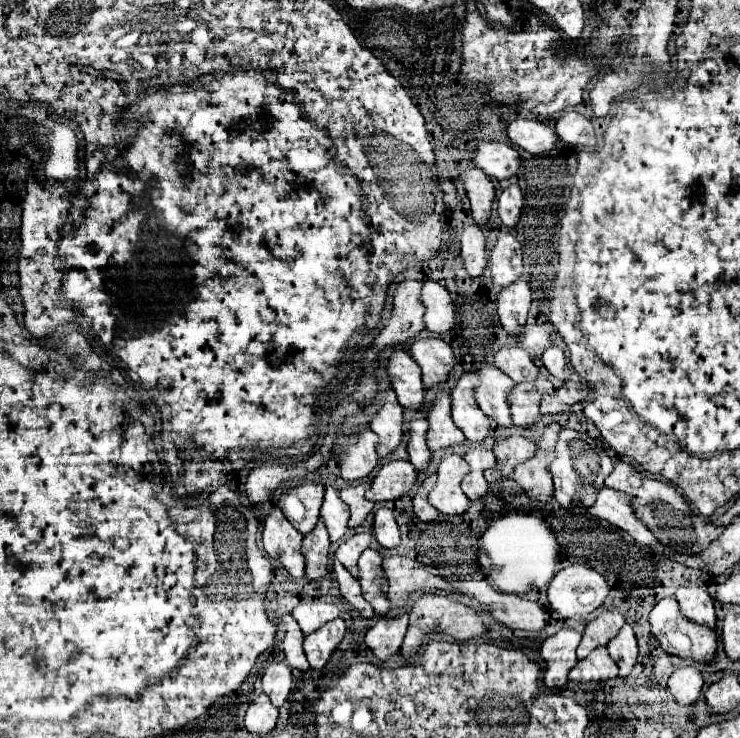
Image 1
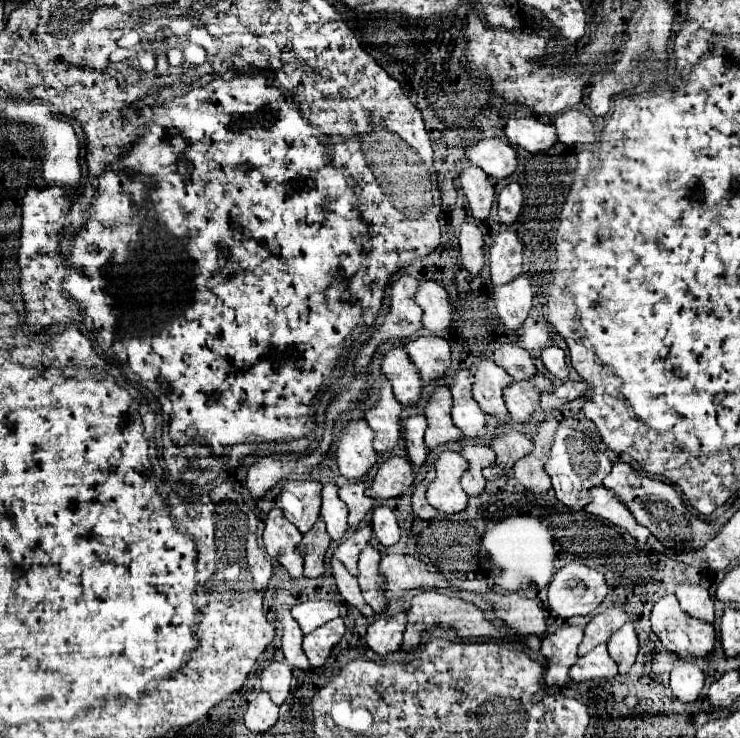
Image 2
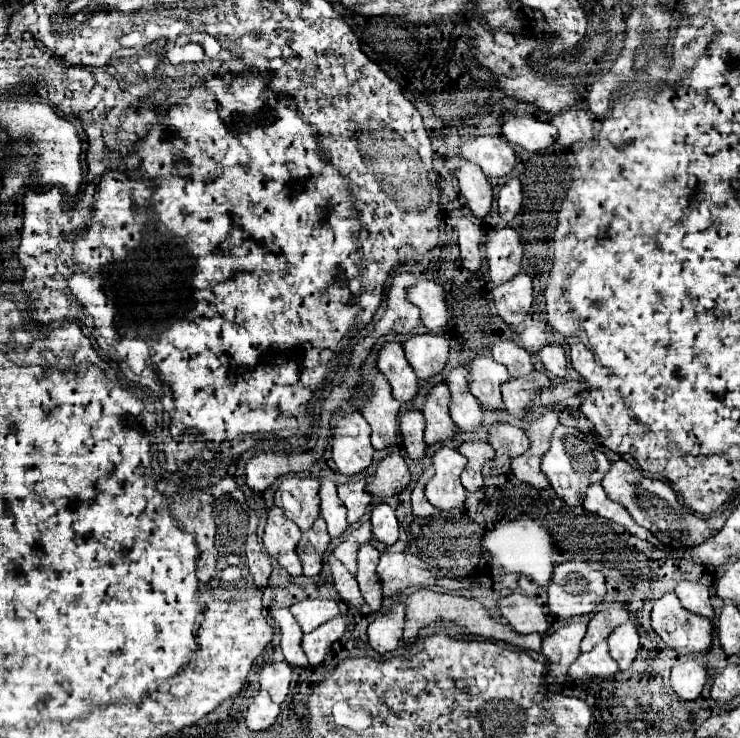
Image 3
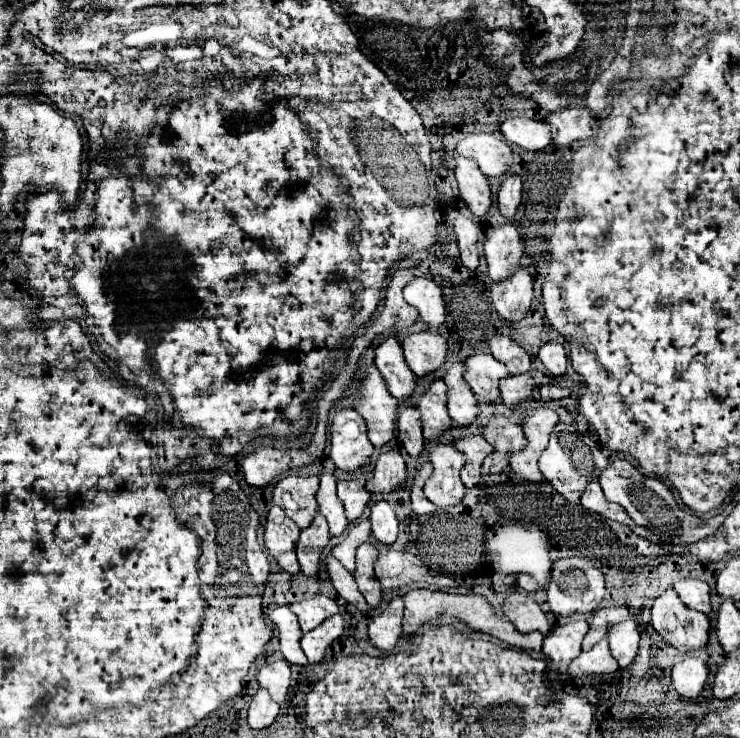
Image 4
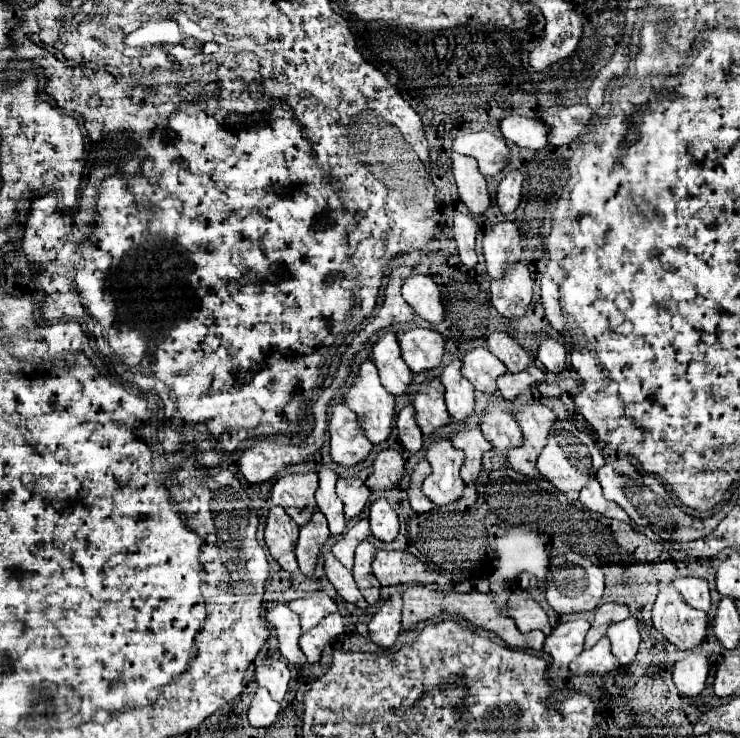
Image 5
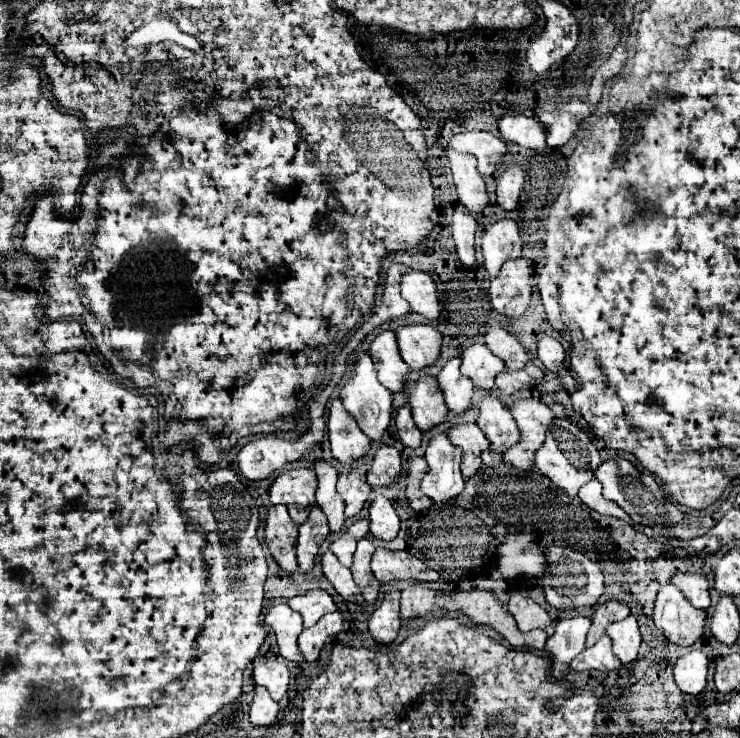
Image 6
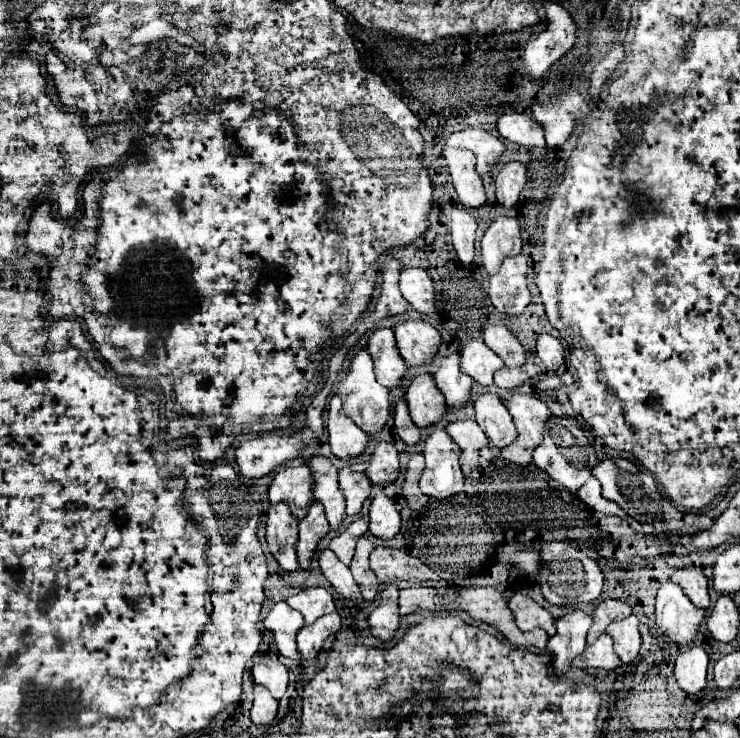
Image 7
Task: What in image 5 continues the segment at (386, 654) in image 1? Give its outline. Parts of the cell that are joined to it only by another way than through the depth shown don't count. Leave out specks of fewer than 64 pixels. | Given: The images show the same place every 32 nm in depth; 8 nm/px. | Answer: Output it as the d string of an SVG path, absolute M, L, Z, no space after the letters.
M394 592L384 606L372 616L368 630L370 638L376 646L380 648L392 648L402 626L400 626L400 616L402 616L402 596Z

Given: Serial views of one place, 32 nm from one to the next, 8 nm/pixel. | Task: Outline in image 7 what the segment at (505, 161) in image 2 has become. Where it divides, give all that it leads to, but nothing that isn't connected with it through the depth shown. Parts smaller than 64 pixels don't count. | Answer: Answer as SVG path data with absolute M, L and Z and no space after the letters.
M468 128L462 132L454 132L448 140L448 146L454 148L462 148L462 150L470 150L476 154L478 164L476 164L476 172L480 176L490 174L494 170L494 166L498 164L502 152L506 150L504 142L496 136L492 136L490 132L478 130L478 128Z

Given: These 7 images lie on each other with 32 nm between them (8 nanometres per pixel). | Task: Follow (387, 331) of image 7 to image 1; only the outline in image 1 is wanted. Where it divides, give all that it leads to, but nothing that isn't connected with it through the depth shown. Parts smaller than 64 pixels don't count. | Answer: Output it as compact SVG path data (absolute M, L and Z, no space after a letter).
M394 350L388 360L388 374L398 402L404 408L418 410L424 404L424 386L420 380L420 366L404 350Z

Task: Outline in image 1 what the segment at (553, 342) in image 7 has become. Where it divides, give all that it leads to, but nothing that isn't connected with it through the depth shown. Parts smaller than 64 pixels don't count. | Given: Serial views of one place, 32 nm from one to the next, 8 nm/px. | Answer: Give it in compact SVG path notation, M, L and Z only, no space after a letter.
M556 346L548 348L542 354L542 364L554 378L558 378L558 380L568 380L570 378L570 368L568 368L564 352L560 348L556 348Z

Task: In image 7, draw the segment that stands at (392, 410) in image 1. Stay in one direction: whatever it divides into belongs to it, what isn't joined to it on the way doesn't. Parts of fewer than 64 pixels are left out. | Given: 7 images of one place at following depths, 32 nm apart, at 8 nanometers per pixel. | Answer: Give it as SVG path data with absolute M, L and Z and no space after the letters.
M368 350L356 352L350 372L344 376L344 380L338 384L338 392L344 398L344 410L346 414L360 426L368 436L376 436L390 418L390 390L384 388L376 376L374 376L374 364L368 354Z

